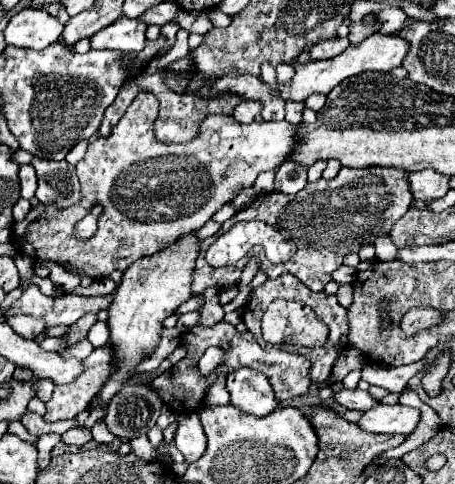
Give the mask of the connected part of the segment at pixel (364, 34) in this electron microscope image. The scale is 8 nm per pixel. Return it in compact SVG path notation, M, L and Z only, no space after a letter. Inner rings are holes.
M351 23L349 29L351 29L351 33L349 33L349 43L351 43L351 45L359 45L363 39L367 39L369 35L373 35L373 33L379 29L379 25L375 23L373 27L365 27L363 23Z

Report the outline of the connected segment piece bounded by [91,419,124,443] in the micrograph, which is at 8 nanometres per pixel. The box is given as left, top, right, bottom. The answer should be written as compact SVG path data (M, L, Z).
M98 420L93 426L92 435L95 441L98 443L110 443L116 439L119 439L121 442L124 442L124 439L118 438L109 432L107 427L104 424L104 420Z

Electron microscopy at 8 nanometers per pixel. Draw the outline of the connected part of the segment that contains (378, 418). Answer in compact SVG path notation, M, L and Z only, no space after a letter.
M375 405L363 413L359 427L369 433L401 433L411 435L421 423L421 411L413 407L397 405Z

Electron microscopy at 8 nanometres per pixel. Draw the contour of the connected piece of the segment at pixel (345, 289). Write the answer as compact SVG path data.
M343 283L339 285L339 291L337 291L337 299L343 307L349 307L351 301L353 301L353 283Z

